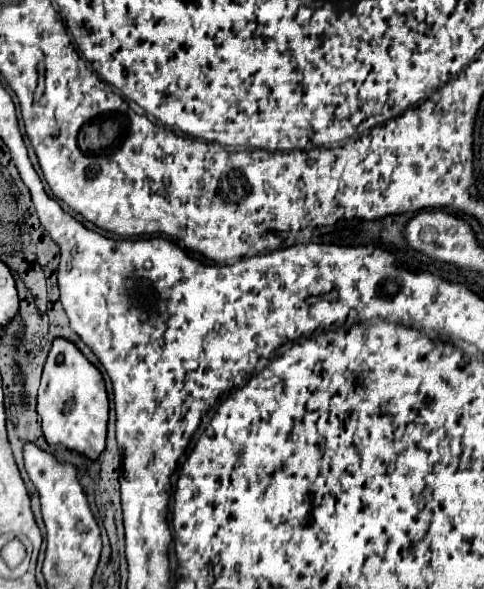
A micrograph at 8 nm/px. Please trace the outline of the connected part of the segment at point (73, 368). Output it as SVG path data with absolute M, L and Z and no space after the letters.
M56 337L44 365L42 383L38 389L38 415L44 437L50 445L64 445L90 459L98 459L106 441L108 423L108 393L102 373L88 357L68 339Z

